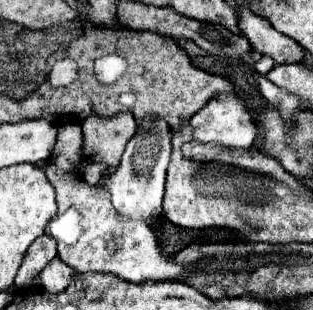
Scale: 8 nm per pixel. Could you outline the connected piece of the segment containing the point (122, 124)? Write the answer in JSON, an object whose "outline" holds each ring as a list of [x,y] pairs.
{"outline":[[[120,112],[112,118],[88,116],[82,122],[82,132],[84,158],[88,162],[102,162],[108,168],[116,168],[128,140],[136,134],[136,120],[128,112]]]}

